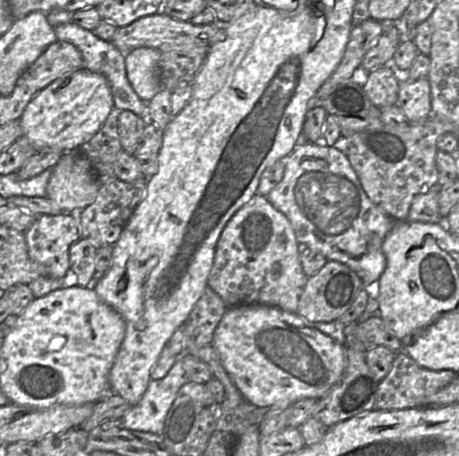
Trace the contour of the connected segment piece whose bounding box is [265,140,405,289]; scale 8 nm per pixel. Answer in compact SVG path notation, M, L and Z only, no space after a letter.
M304 140L300 141L296 147L293 149L293 151L286 157L285 159L285 165L284 165L284 174L283 174L283 177L281 179L281 181L276 185L276 187L274 187L269 193L267 196L265 196L266 199L268 200L268 202L276 209L278 210L279 212L281 212L287 219L288 221L290 222L291 224L291 227L293 229L293 232L294 232L294 235L295 235L295 238L296 238L296 241L298 243L298 245L300 244L304 244L306 246L309 246L310 248L312 249L315 249L317 250L318 252L320 252L326 259L327 261L336 261L336 262L339 262L339 263L342 263L346 266L348 266L351 270L353 270L357 275L358 277L361 279L362 281L362 284L363 284L363 287L364 289L374 289L377 285L377 282L379 280L379 278L381 277L381 275L383 274L385 268L386 268L386 265L387 265L387 261L386 261L386 257L382 251L382 244L383 244L383 241L385 239L385 237L387 236L387 234L390 232L391 228L393 227L394 225L394 222L395 221L405 221L405 220L394 220L393 218L391 218L389 215L385 214L384 212L382 212L376 205L374 205L370 199L367 197L367 195L365 194L363 188L361 187L361 184L359 182L359 179L357 177L357 175L355 174L353 168L351 167L349 161L348 161L348 158L346 157L346 155L343 153L343 151L339 148L339 147L327 147L321 143L309 143L309 142L306 142Z

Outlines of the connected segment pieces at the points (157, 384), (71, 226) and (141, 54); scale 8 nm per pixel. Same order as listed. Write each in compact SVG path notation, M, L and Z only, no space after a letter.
M177 359L163 378L149 381L140 401L131 405L121 417L122 426L162 435L167 412L186 382L182 360Z
M60 213L58 215L38 215L32 225L25 232L25 240L29 257L47 269L48 277L65 278L69 277L69 248L79 240L80 227L78 224L78 214Z
M139 47L124 57L127 79L138 97L146 104L162 88L158 78L161 53L157 49Z

